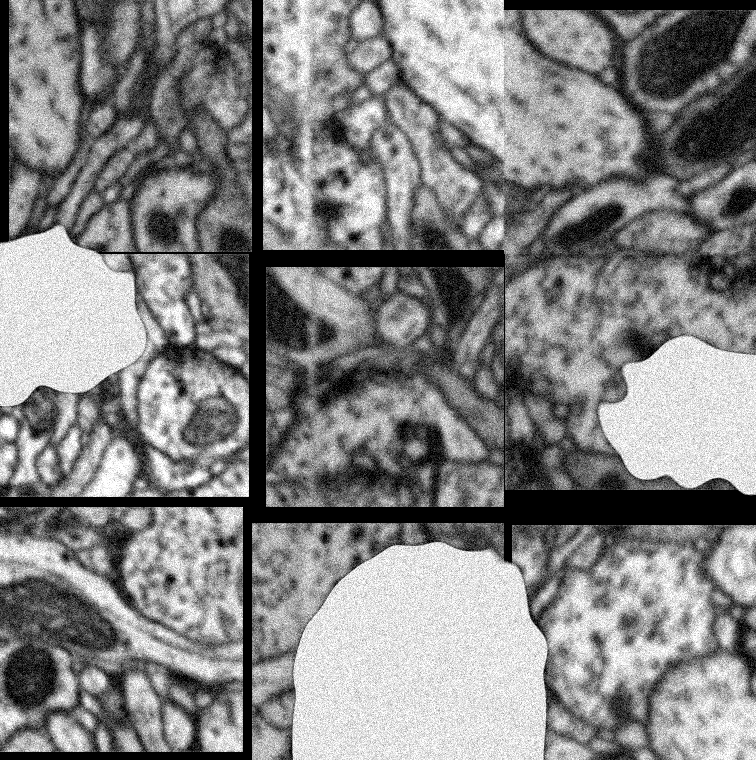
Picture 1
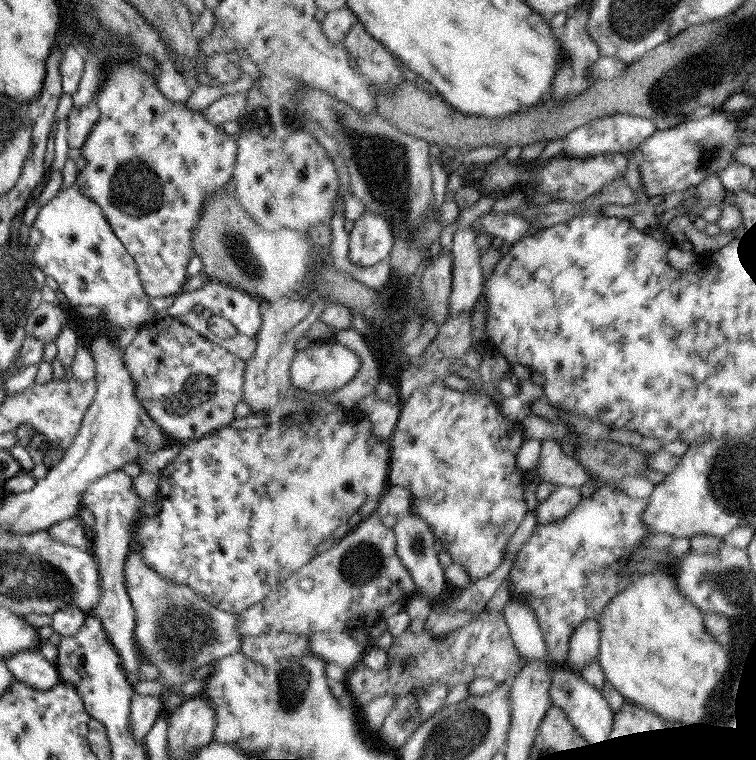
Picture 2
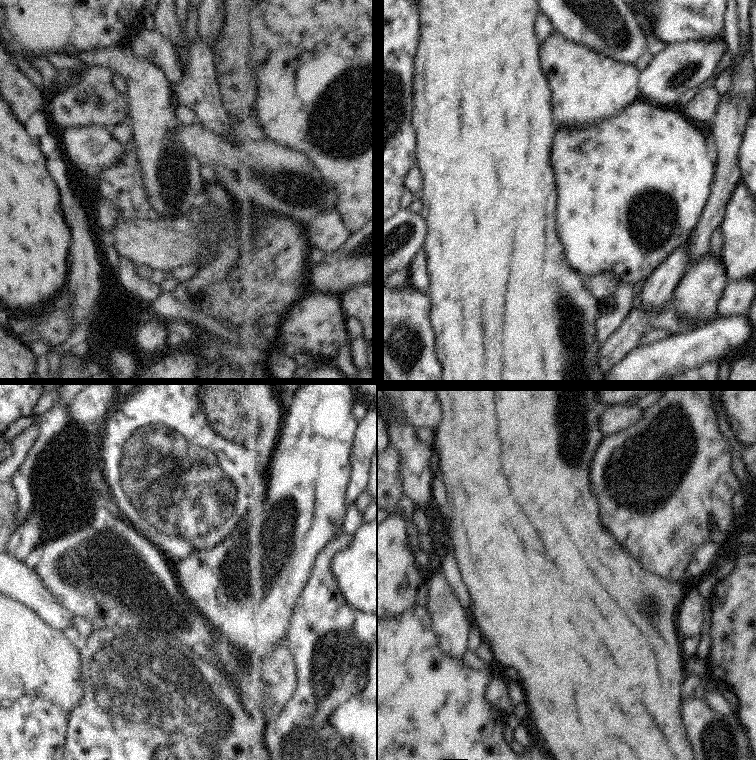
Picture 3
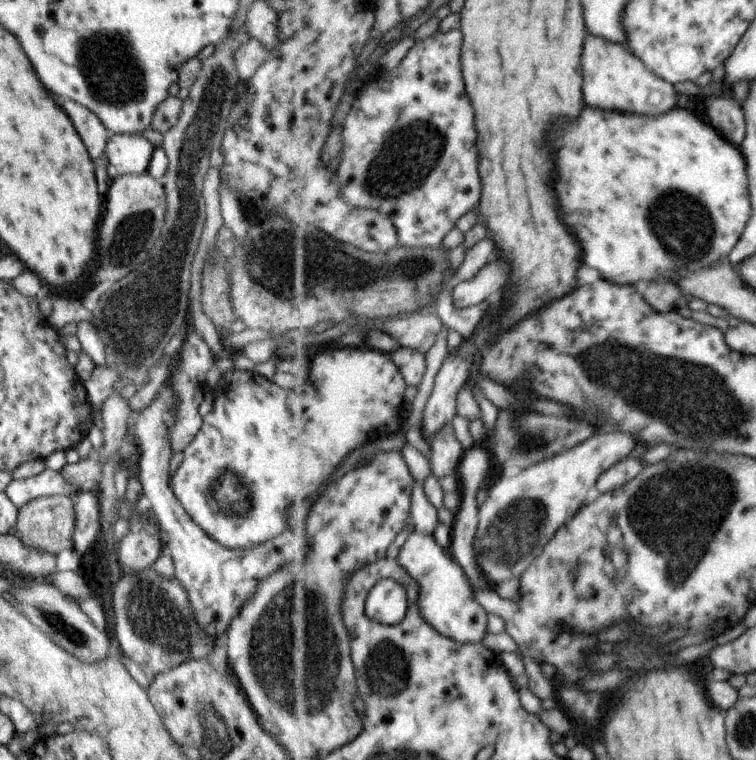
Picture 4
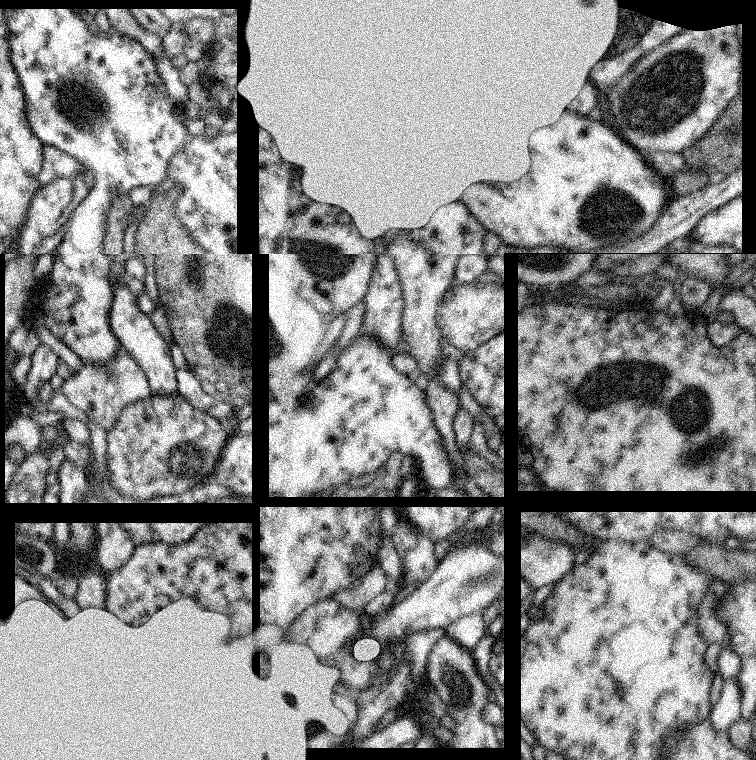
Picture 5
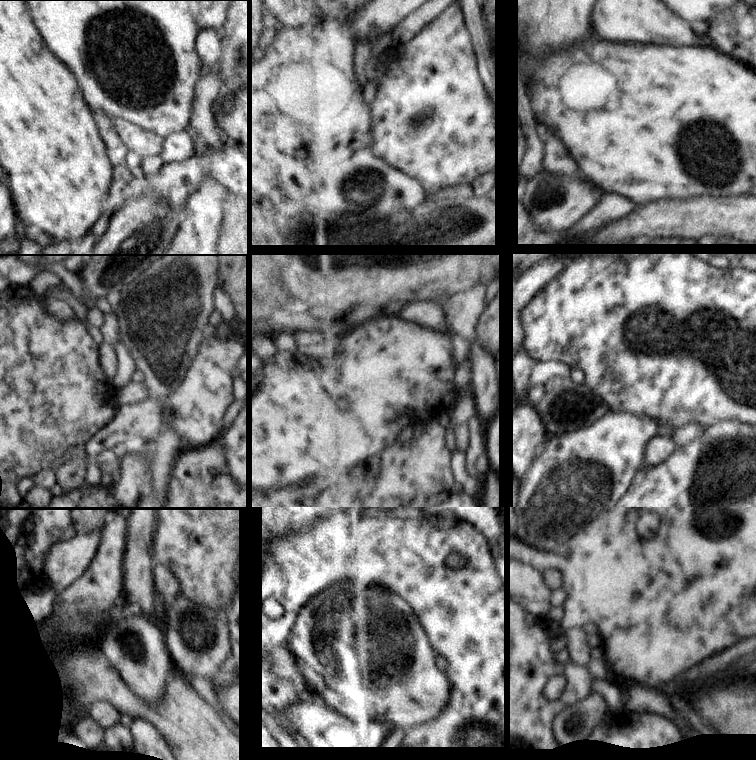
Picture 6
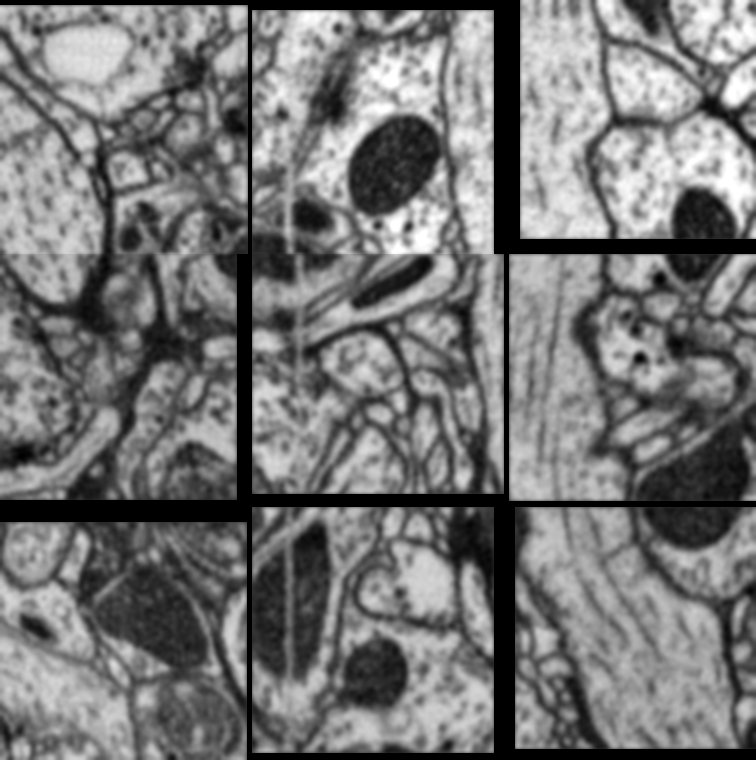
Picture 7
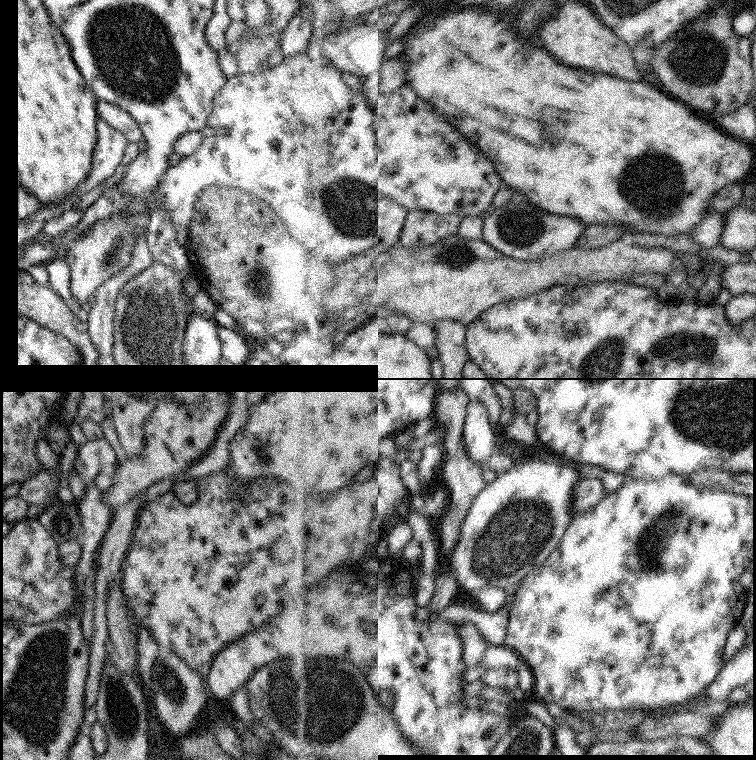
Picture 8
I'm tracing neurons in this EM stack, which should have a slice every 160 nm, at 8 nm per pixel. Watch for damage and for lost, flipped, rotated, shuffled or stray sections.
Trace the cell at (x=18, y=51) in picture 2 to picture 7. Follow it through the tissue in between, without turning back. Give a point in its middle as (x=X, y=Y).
(x=34, y=201)

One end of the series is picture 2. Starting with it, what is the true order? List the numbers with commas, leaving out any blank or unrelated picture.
2, 1, 5, 8, 6, 4, 7, 3

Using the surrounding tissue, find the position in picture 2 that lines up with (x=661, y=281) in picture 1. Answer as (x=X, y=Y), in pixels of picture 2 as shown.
(x=637, y=257)

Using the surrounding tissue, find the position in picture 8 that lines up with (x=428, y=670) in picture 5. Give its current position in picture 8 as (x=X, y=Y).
(x=451, y=636)

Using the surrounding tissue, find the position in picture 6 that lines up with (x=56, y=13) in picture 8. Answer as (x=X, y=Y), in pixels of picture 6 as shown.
(x=51, y=21)

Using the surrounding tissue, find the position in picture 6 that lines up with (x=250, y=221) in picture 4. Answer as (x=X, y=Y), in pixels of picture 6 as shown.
(x=269, y=192)

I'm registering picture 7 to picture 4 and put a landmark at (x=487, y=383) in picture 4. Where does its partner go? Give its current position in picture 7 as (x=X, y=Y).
(x=487, y=370)

